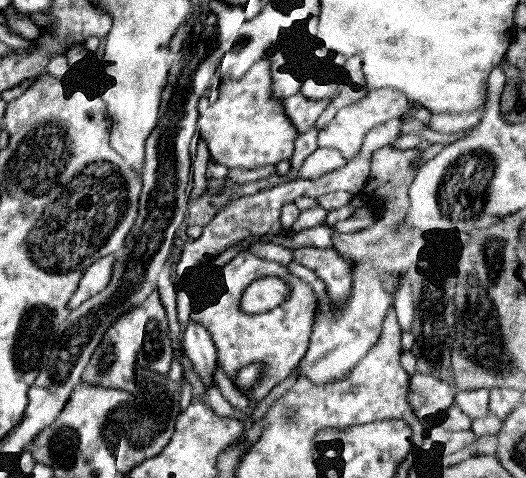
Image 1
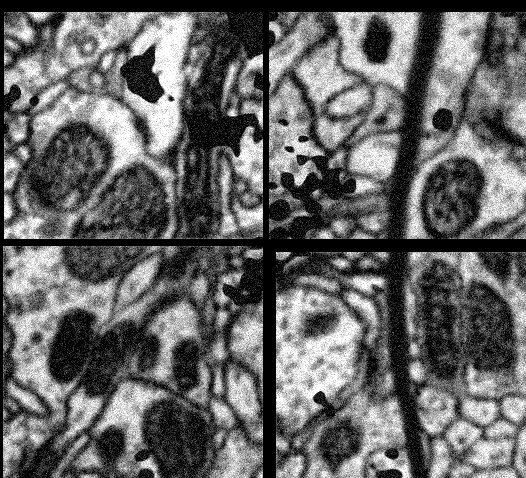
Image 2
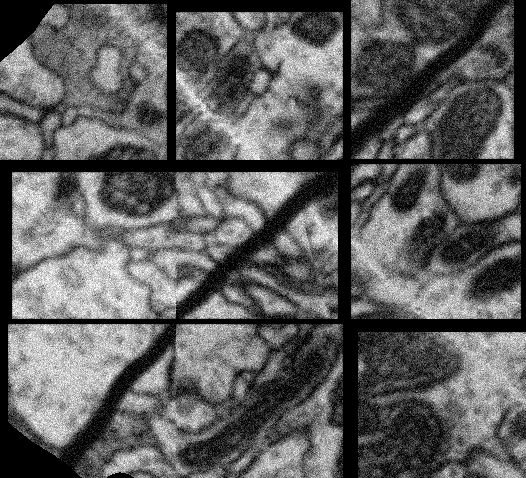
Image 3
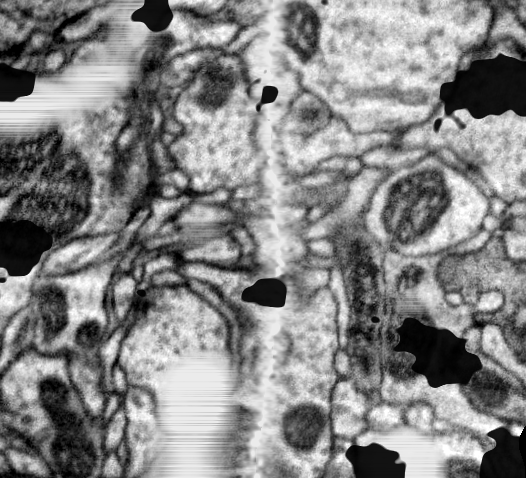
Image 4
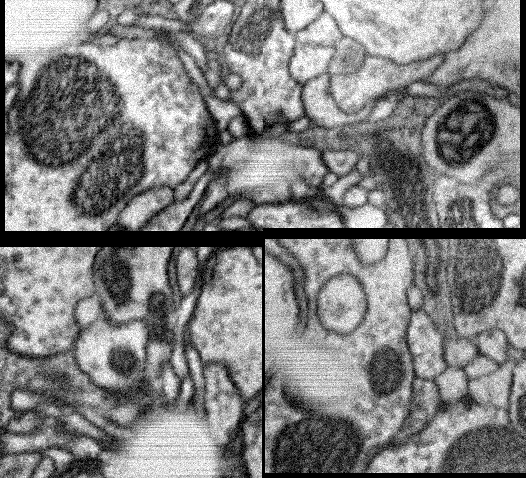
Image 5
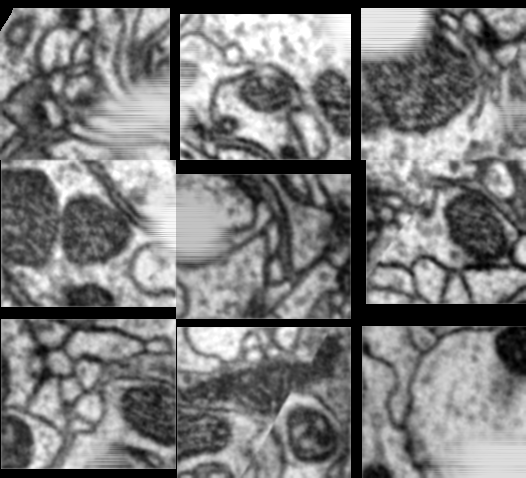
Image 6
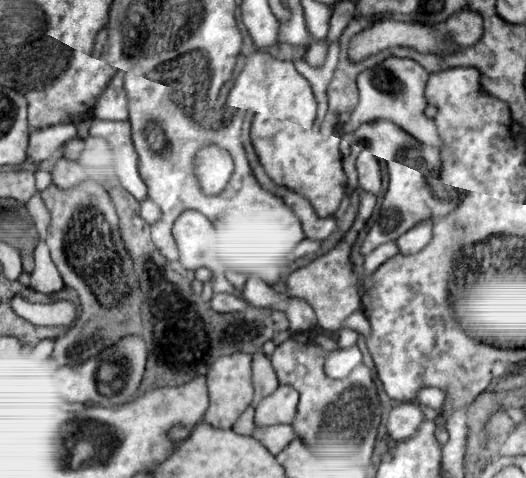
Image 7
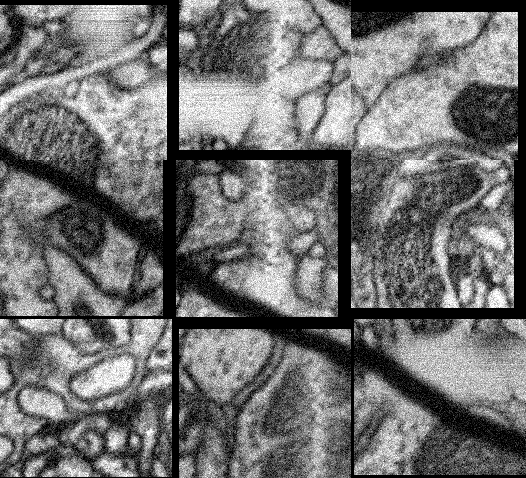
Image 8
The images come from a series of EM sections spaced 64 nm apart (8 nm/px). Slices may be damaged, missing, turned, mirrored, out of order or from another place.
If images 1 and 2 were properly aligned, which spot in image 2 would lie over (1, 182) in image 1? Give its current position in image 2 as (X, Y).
(29, 198)

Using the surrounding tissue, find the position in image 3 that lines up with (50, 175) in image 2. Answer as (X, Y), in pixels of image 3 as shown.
(414, 448)

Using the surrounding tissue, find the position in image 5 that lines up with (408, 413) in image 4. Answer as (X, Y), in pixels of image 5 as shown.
(488, 347)

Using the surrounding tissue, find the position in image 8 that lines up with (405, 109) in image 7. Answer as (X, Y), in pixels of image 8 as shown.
(80, 299)

